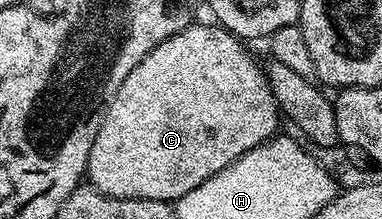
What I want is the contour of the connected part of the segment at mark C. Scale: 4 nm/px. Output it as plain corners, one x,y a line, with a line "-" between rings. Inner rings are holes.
198,23
182,29
174,37
162,41
162,45
158,45
153,51
146,53
146,57
142,57
142,61
138,61
138,65
134,65
134,69
130,69
126,81
122,81
122,85
118,85
114,97
104,108
102,125
98,129
98,137
94,137
94,149
90,149
86,172
87,182
91,186
97,187
104,195
119,199
175,201
186,193
190,193
190,189
198,189
198,185
202,185
202,181
210,181
210,177
214,177
214,173
222,173
222,169
226,169
226,165
230,165
238,157
242,157
242,153
254,149
259,143
265,143
267,139
273,138
281,130
280,105
276,102
271,85
268,84
265,68
256,64
255,57
244,48
247,46
235,35
231,35
229,31
225,31
219,25
207,27
204,23

